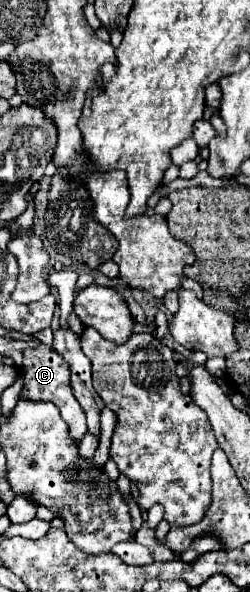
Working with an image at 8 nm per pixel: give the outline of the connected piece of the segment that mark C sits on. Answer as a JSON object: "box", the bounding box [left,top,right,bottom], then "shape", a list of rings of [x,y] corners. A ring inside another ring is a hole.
{"box":[19,344,87,442],"shape":[[[39,344],[35,348],[25,348],[23,364],[21,364],[21,376],[23,376],[23,388],[21,388],[19,398],[21,400],[33,400],[33,402],[39,402],[39,400],[53,402],[59,408],[61,418],[67,422],[69,436],[73,438],[73,442],[81,442],[85,432],[87,432],[85,412],[81,412],[81,406],[77,404],[77,398],[73,396],[73,390],[69,384],[71,370],[69,370],[69,364],[63,360],[63,356],[45,344]]]}

